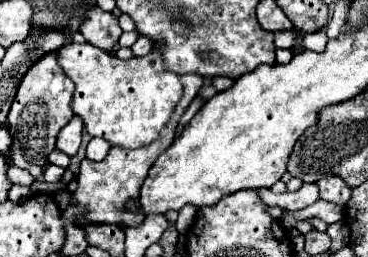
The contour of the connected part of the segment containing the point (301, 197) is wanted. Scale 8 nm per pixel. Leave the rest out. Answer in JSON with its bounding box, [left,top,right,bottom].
[255,183,319,211]

